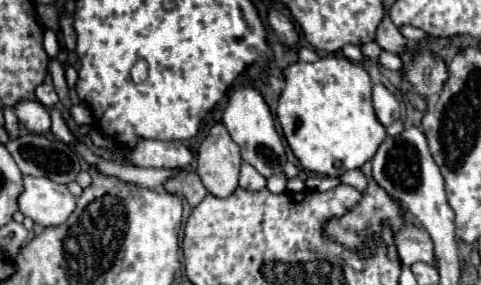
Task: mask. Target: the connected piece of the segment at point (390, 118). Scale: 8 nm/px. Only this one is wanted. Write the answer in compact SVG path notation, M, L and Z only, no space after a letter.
M375 83L373 85L373 107L377 113L377 119L389 127L395 119L399 119L401 115L401 105L395 99L395 95L383 85L383 83Z

